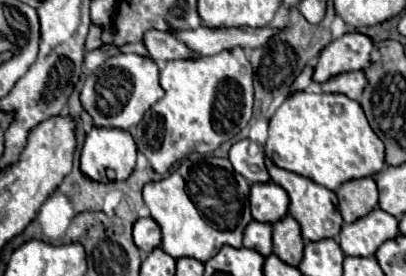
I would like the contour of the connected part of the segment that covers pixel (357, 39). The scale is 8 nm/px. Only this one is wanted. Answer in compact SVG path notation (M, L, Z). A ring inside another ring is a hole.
M345 33L343 37L331 41L319 55L313 81L323 85L331 77L345 71L359 71L369 67L369 53L373 41L361 33Z

